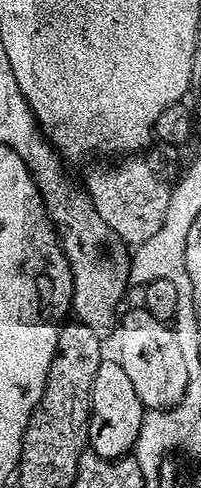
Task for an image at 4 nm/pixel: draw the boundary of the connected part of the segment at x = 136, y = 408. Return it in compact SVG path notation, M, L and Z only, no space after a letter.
M103 358L100 369L96 369L96 381L90 390L90 438L89 450L105 459L121 459L133 452L140 437L140 427L146 420L146 411L128 373L119 365L117 358Z

